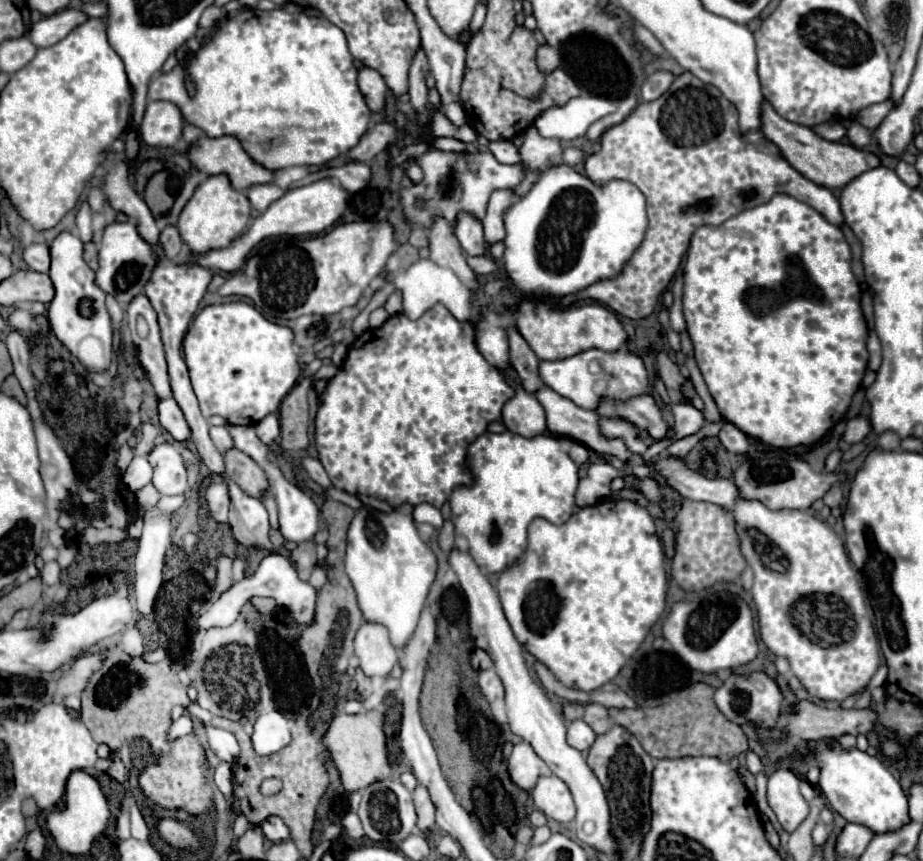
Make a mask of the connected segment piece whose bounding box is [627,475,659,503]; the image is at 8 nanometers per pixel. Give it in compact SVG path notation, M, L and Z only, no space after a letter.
M627 475L627 483L629 483L633 489L643 491L653 503L659 499L659 485L657 485L655 479L643 479L643 481L637 481L637 479L633 479L631 475Z

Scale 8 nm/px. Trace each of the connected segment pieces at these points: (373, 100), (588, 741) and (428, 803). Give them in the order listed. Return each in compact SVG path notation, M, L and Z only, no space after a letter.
M363 67L359 71L359 89L367 101L367 107L373 113L379 113L385 107L385 93L387 93L387 85L383 81L383 77L369 67Z
M575 719L569 723L567 727L567 743L579 751L587 751L595 741L595 733L593 729L583 721L583 719Z
M417 785L413 791L413 801L417 809L417 829L425 833L435 825L435 805L423 785Z

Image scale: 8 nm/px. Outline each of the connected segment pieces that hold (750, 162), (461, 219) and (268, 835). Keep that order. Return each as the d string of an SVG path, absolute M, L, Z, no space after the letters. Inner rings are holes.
M683 73L677 77L671 85L671 89L661 95L657 101L639 103L635 111L619 125L607 129L601 137L601 149L587 157L585 161L585 175L595 185L605 185L611 179L623 179L639 187L639 191L647 199L647 217L649 227L643 243L635 249L627 265L621 269L621 273L613 279L601 279L585 289L579 291L583 299L597 299L603 305L611 307L613 311L629 317L629 319L643 319L653 313L655 303L671 283L675 271L681 265L683 255L687 253L689 239L693 231L703 223L723 223L729 217L737 215L743 209L751 209L755 205L767 203L775 193L787 193L807 205L811 205L815 211L819 211L829 223L843 227L845 219L841 215L841 207L837 197L831 189L821 187L809 179L805 179L797 169L789 165L789 161L781 155L775 143L765 139L757 129L753 131L741 131L737 125L737 113L731 101L719 93L713 85L707 85L699 81L693 73ZM695 131L703 133L695 141Z
M459 213L455 235L467 255L483 255L485 253L485 237L483 237L481 219L473 217L471 213Z
M269 817L267 821L263 821L261 831L263 831L265 839L269 839L271 843L279 843L279 841L289 839L289 829L279 817Z

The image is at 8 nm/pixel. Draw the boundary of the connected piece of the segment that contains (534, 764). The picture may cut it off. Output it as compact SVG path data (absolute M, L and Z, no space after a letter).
M519 741L513 745L513 753L509 757L509 775L517 787L531 791L541 775L551 775L551 769L531 749L531 745L527 745L527 741Z

